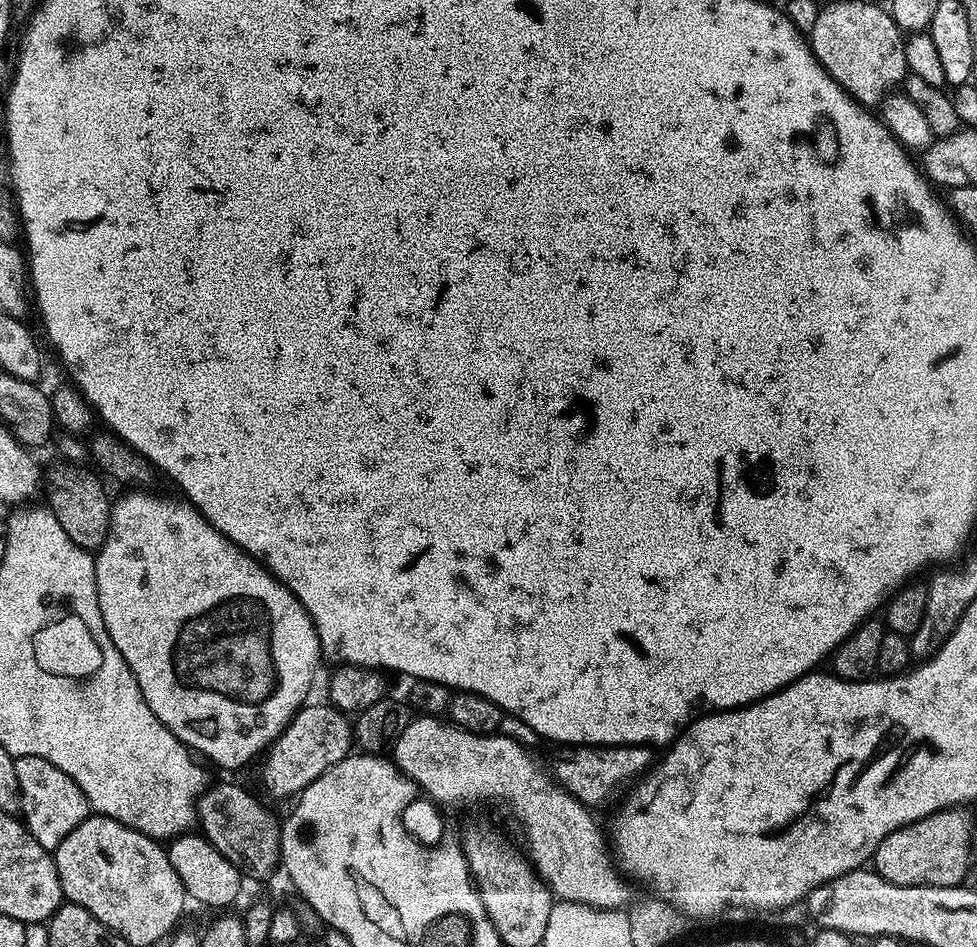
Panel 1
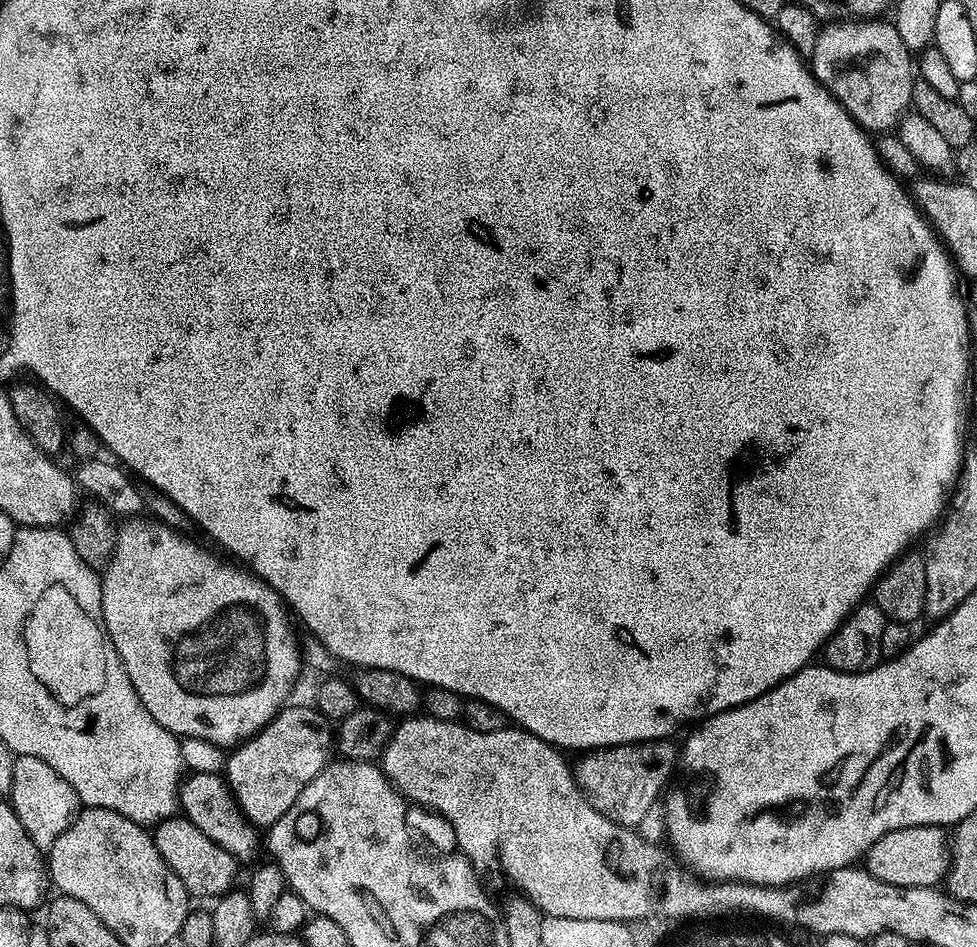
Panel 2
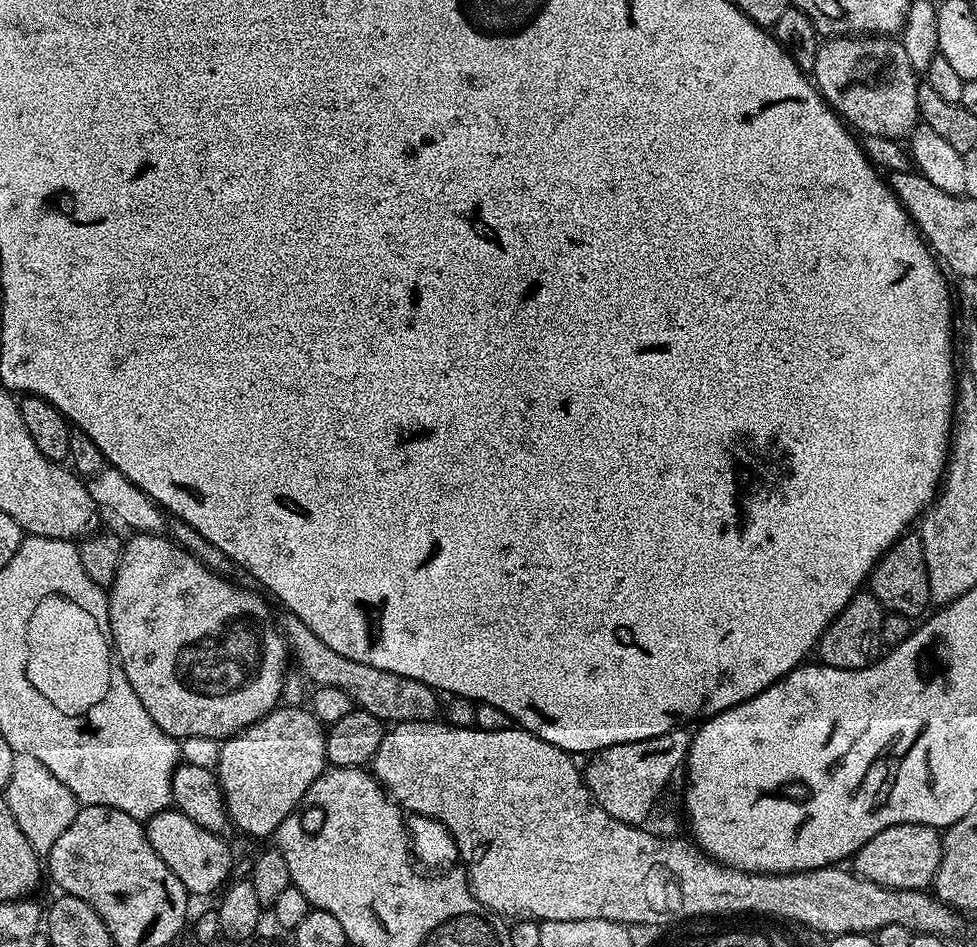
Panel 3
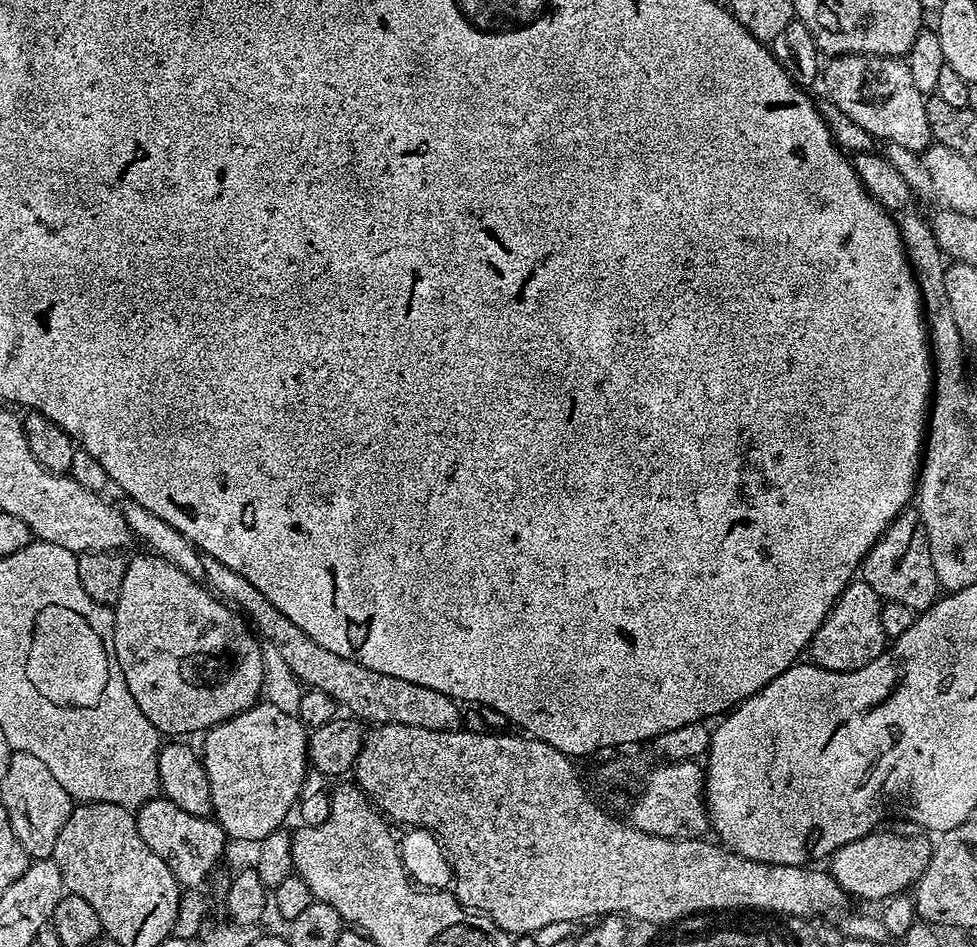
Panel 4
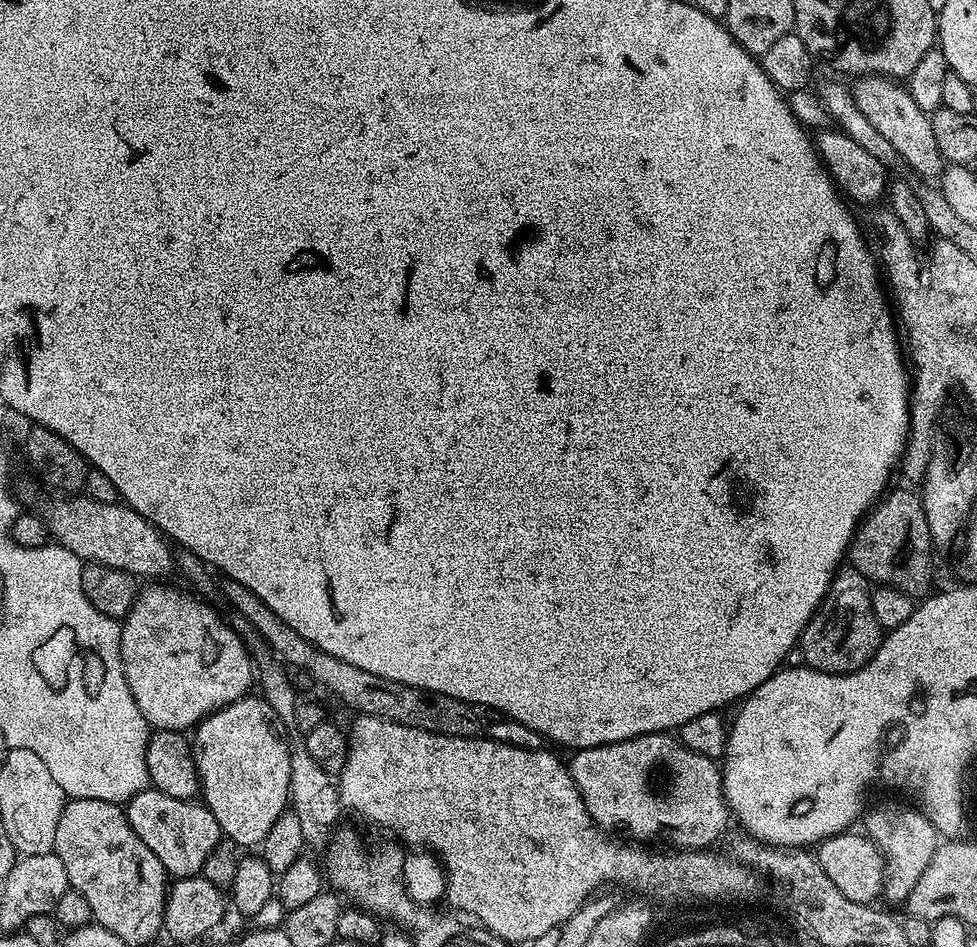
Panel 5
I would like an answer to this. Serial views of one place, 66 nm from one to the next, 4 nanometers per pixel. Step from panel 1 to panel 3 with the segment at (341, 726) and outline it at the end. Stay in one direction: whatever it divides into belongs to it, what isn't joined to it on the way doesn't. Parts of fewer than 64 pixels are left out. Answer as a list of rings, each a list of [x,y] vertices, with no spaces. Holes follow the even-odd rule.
[[[277,706],[262,717],[258,722],[254,722],[249,728],[244,728],[241,732],[236,733],[235,736],[229,736],[219,745],[220,757],[214,763],[214,771],[220,780],[220,789],[224,792],[224,801],[228,807],[228,818],[233,825],[236,824],[248,836],[268,836],[271,837],[275,833],[276,827],[285,820],[287,816],[293,815],[297,811],[300,800],[307,797],[310,786],[318,779],[326,770],[326,761],[328,755],[326,754],[326,728],[320,723],[319,718],[312,713],[307,707],[301,708],[284,708],[285,706]]]

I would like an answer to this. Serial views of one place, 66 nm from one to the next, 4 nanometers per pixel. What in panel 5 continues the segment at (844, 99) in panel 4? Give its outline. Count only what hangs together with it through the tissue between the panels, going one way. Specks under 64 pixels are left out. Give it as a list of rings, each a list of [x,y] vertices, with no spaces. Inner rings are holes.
[[[861,76],[850,84],[852,98],[867,121],[894,146],[899,159],[908,163],[920,176],[939,177],[945,171],[946,161],[934,142],[932,118],[914,102],[903,83],[887,76]]]

